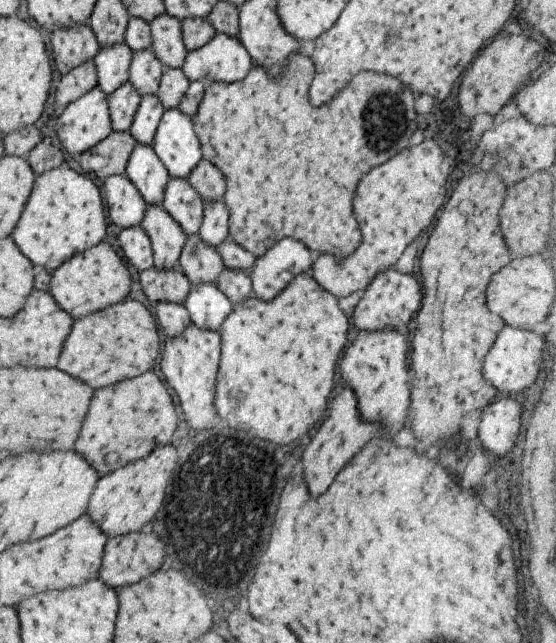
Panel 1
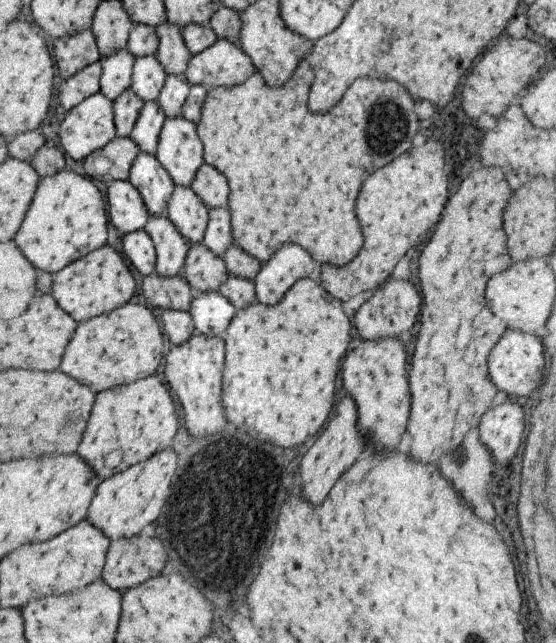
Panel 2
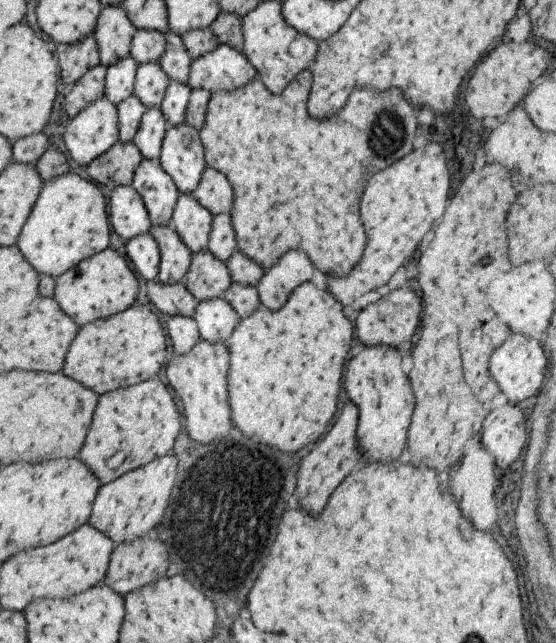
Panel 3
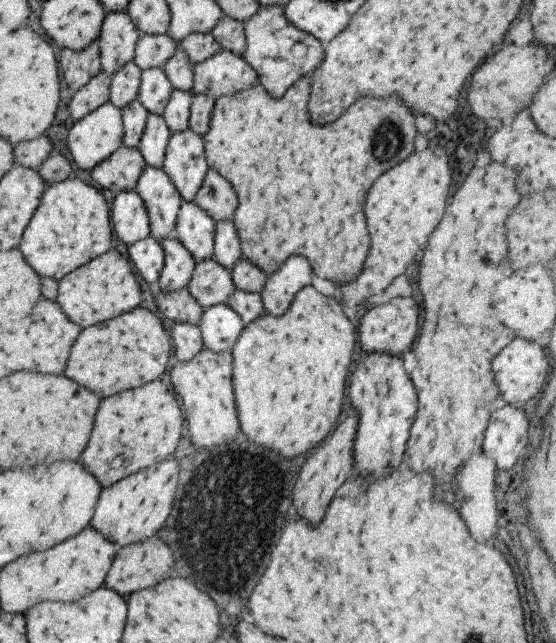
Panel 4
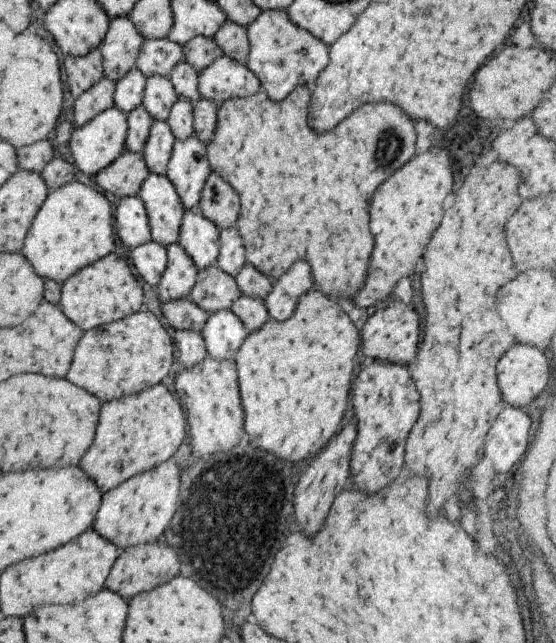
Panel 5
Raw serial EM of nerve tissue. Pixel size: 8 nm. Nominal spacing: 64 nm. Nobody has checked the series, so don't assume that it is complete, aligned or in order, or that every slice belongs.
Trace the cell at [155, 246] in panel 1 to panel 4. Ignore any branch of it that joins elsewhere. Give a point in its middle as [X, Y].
[178, 267]

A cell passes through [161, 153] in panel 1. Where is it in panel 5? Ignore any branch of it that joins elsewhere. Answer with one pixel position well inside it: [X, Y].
[188, 170]

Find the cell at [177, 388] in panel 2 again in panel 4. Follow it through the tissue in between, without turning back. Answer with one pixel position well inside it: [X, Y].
[204, 385]

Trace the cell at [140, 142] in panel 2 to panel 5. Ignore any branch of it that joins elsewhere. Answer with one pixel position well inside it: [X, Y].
[157, 152]

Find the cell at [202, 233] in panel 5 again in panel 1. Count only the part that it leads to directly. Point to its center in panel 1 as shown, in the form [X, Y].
[180, 200]

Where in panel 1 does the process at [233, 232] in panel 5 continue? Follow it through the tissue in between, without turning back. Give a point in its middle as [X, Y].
[214, 224]

